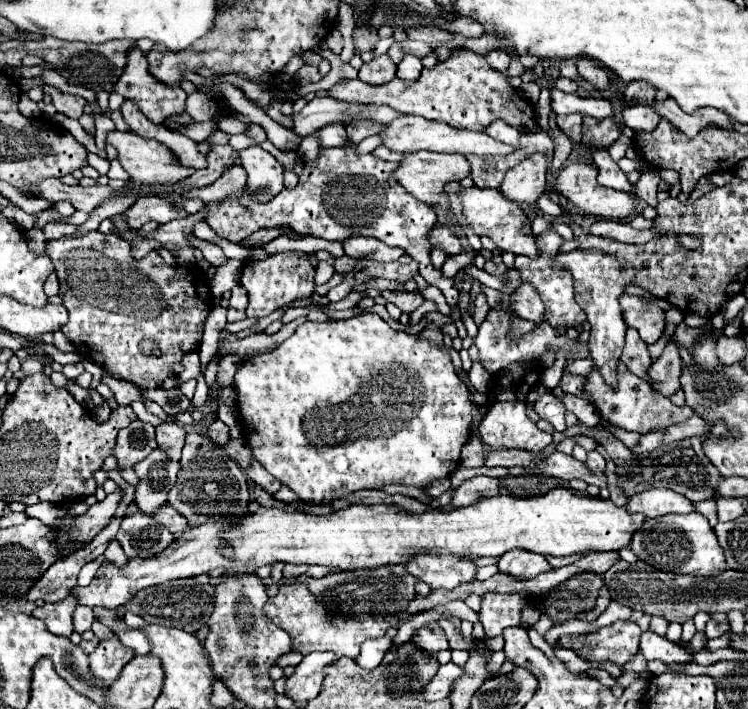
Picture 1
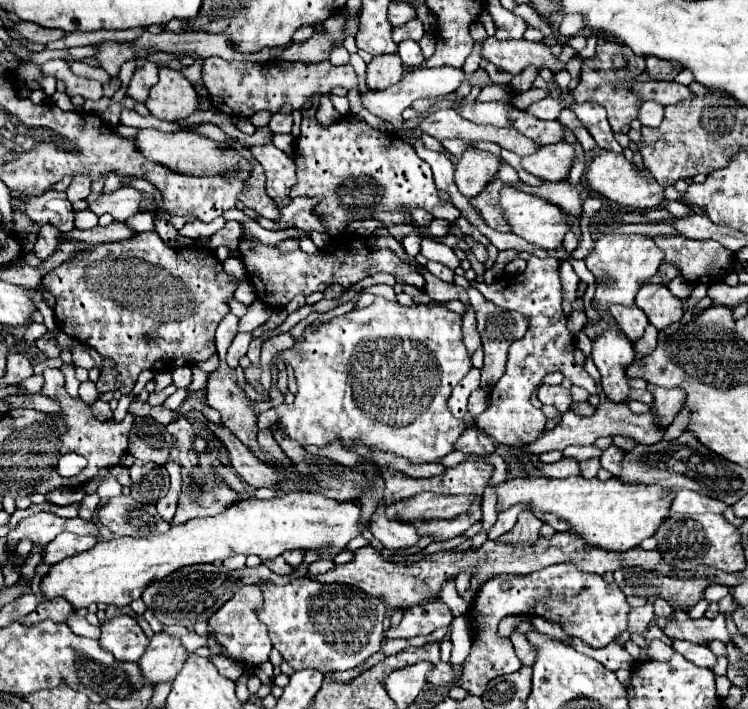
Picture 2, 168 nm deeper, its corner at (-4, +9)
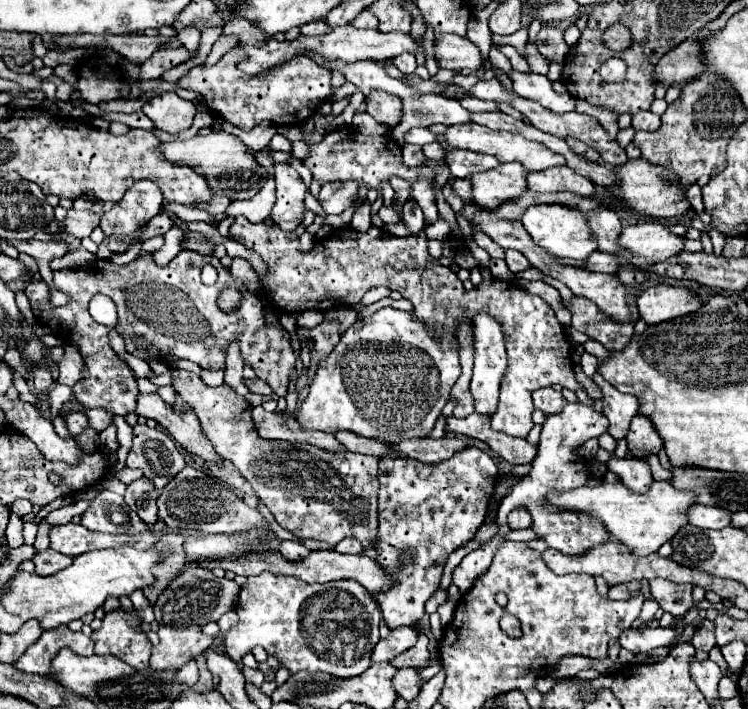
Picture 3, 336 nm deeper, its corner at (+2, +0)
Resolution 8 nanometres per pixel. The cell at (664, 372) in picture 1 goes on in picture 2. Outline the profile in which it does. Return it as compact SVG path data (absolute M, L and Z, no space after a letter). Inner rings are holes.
M647 384L647 390L655 398L653 410L657 414L663 414L663 418L667 418L667 426L669 426L673 422L673 416L685 406L687 394L681 388L657 388L651 384Z

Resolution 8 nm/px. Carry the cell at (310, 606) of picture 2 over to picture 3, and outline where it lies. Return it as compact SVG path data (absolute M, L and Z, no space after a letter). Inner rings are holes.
M269 571L249 577L241 587L237 603L239 623L225 633L227 655L241 663L241 657L249 653L255 645L261 645L269 655L275 655L279 663L287 665L291 673L297 671L325 671L341 679L361 675L371 665L371 651L379 641L379 607L375 599L353 579L341 579L331 583L305 583L297 577L273 575Z

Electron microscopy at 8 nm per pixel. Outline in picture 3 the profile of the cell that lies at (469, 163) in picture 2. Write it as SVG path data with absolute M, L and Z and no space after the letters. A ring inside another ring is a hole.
M505 163L491 171L471 175L473 203L485 209L499 209L501 203L517 199L527 191L527 169L521 163Z

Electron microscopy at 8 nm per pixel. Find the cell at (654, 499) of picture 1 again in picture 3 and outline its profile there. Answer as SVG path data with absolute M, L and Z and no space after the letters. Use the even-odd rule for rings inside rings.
M693 505L689 509L689 521L699 529L723 529L731 523L731 513L723 507Z

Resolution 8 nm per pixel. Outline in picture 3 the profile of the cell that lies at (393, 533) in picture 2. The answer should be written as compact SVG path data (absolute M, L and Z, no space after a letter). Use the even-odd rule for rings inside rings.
M175 371L171 377L173 377L173 389L195 411L203 427L203 433L213 443L215 451L241 471L241 475L251 483L261 503L273 513L275 521L283 529L295 533L297 537L309 537L325 541L329 545L337 545L345 537L357 537L363 547L373 547L377 543L377 491L379 491L377 457L351 451L329 453L309 443L261 441L257 431L253 431L253 419L251 419L251 409L247 407L247 399L237 395L229 385L209 387L199 379L199 375L189 371Z

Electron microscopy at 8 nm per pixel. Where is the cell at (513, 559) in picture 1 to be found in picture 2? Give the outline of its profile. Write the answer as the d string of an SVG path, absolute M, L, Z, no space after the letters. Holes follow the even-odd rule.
M519 514L515 528L509 534L499 536L497 540L503 544L535 544L539 540L539 528L543 526L541 520L531 518L531 514Z

